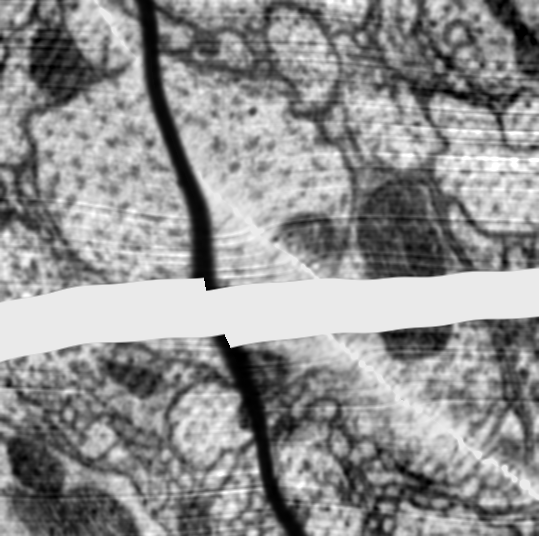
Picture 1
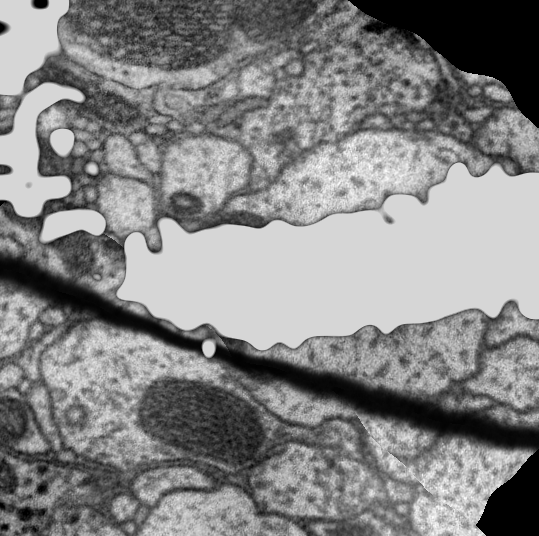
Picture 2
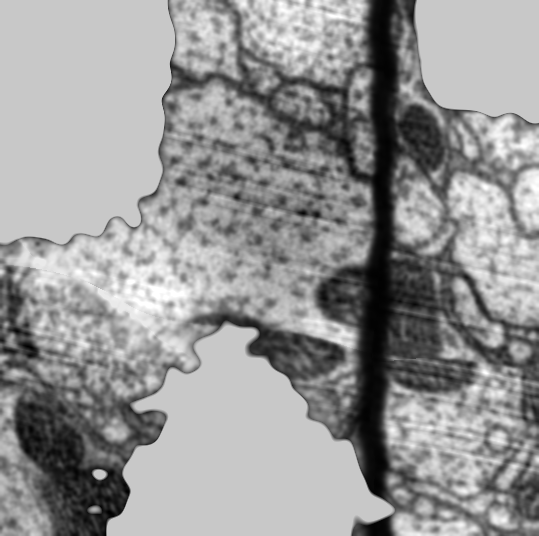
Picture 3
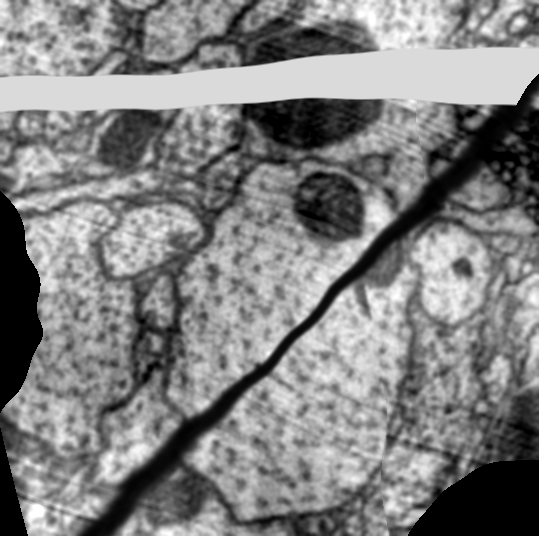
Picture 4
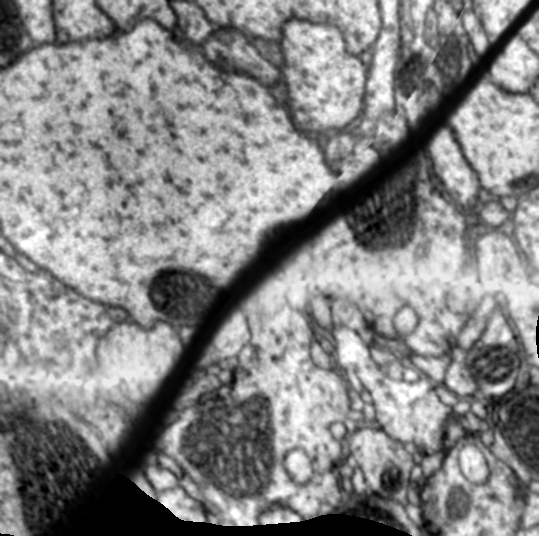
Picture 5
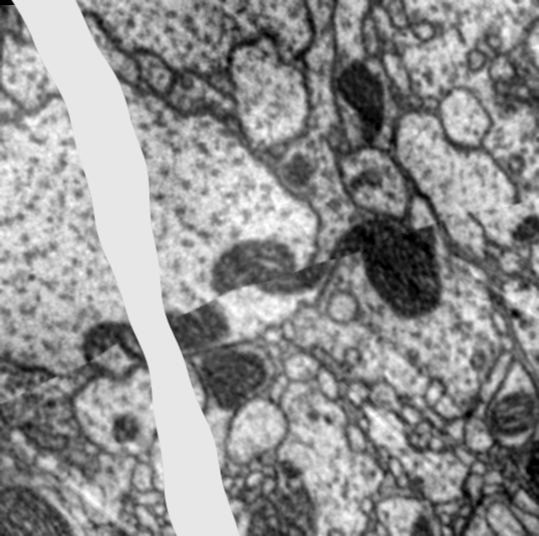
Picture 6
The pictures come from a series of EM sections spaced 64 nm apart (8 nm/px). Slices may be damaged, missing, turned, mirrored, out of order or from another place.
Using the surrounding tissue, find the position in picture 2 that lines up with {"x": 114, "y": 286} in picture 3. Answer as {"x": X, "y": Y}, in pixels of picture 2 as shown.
{"x": 342, "y": 177}

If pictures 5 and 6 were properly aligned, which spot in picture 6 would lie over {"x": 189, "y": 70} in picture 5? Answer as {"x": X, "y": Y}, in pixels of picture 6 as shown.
{"x": 155, "y": 118}

